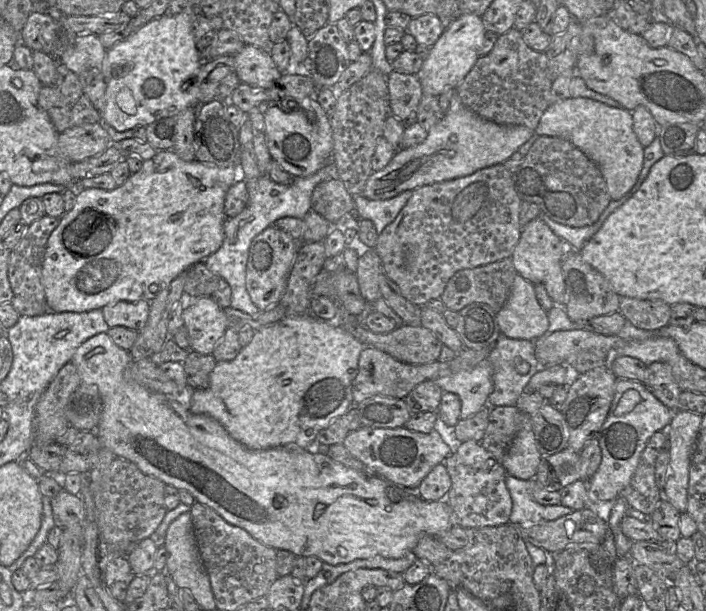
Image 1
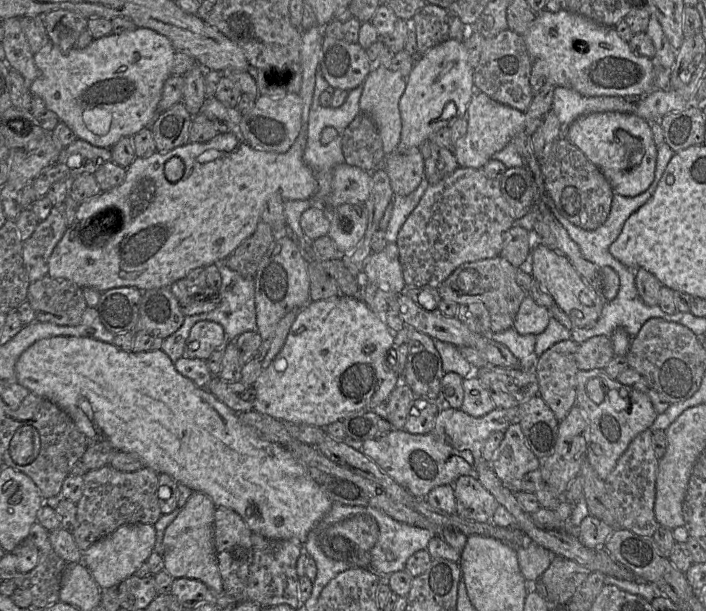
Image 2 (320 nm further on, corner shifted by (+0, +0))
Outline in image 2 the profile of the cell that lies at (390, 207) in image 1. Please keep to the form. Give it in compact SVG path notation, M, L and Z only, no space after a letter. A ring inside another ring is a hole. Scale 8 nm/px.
M424 177L419 186L407 196L396 196L392 198L392 215L385 230L385 236L388 243L397 242L399 231L407 220L408 216L419 204L426 189L430 186L428 180Z

